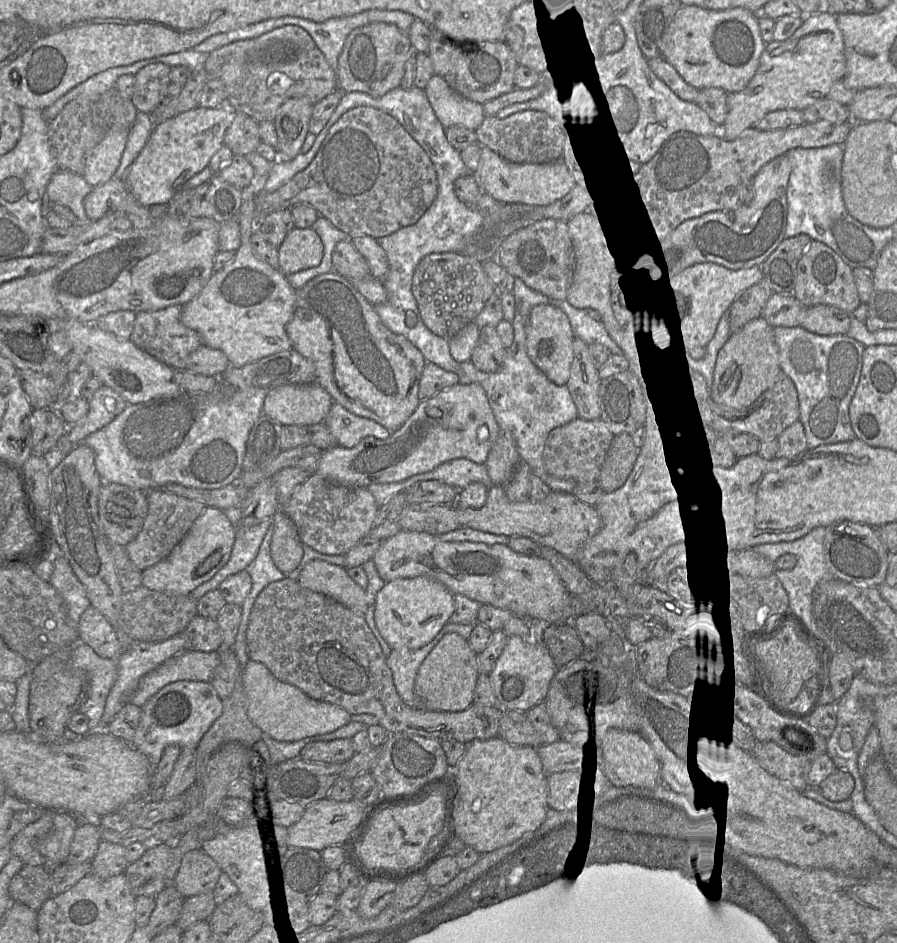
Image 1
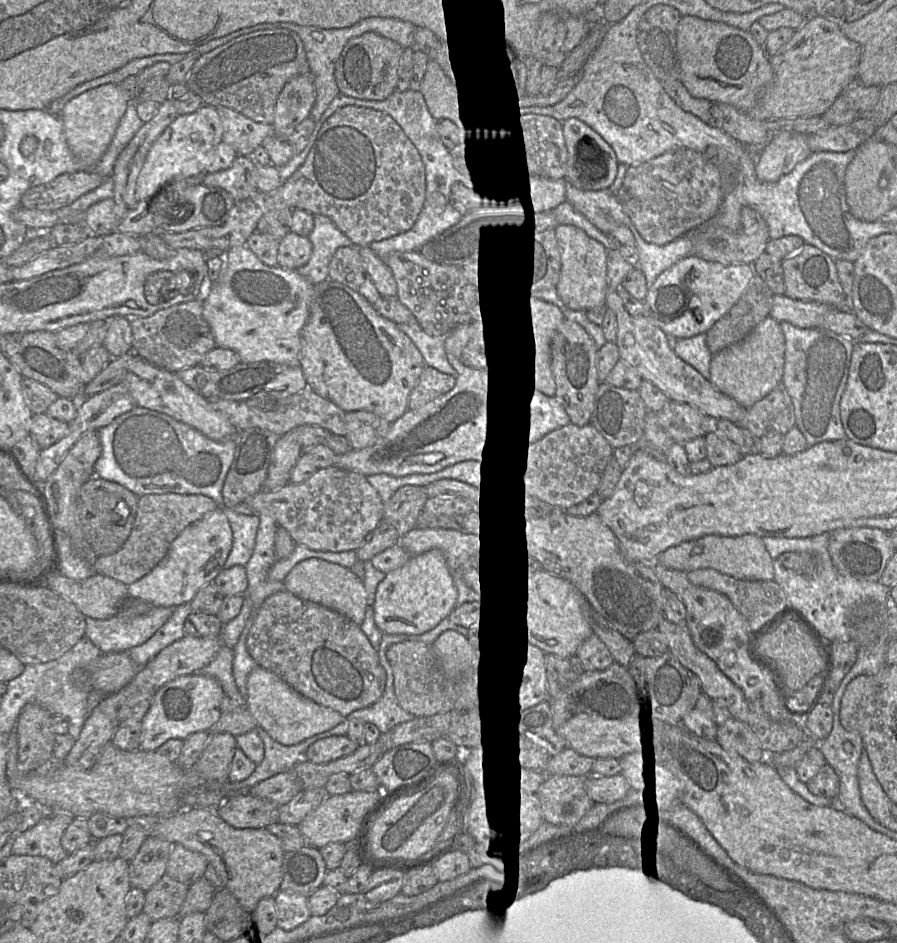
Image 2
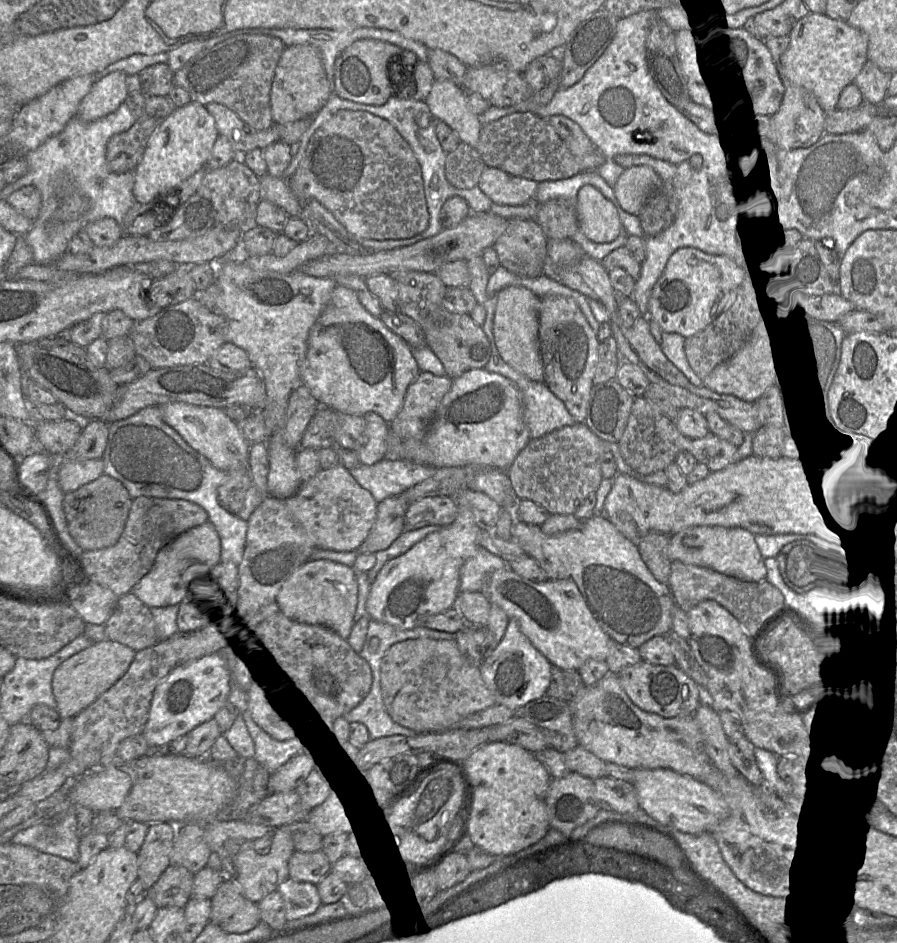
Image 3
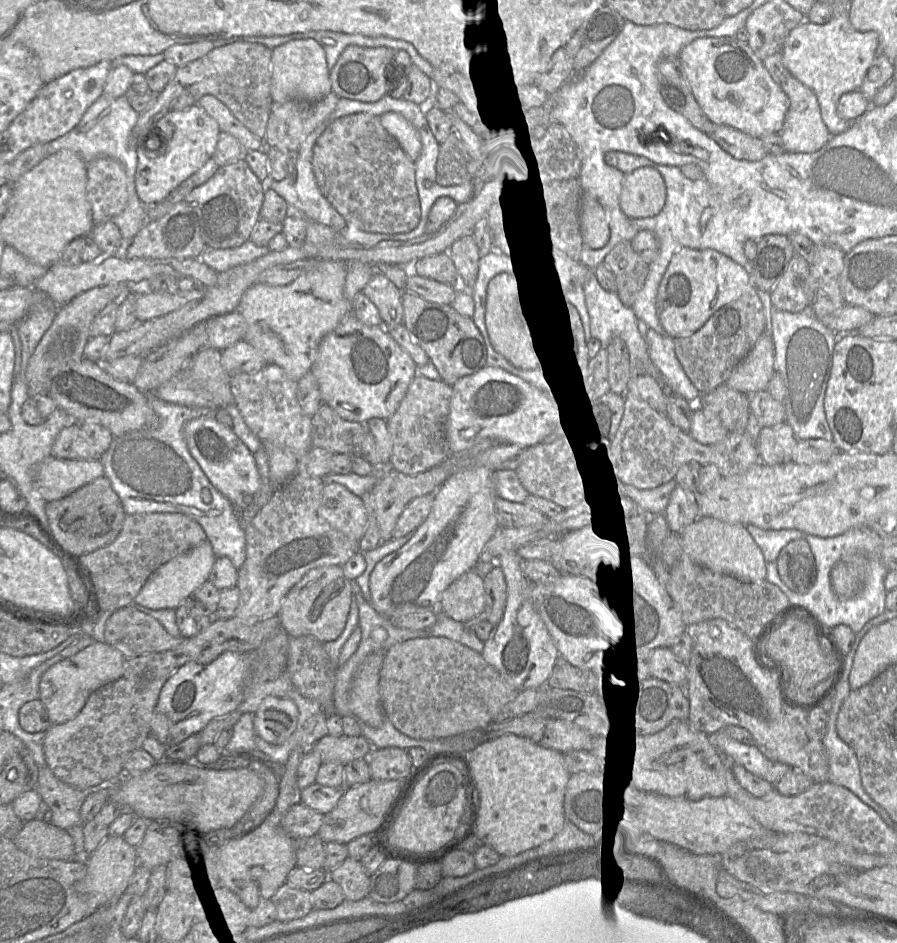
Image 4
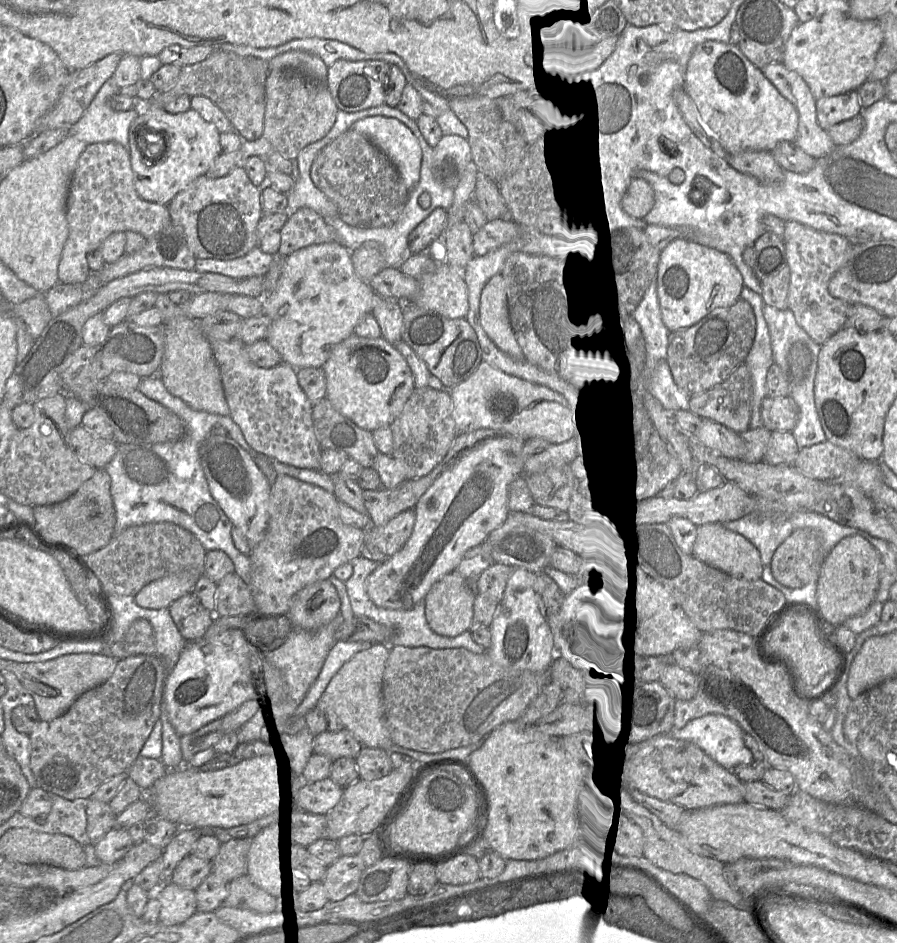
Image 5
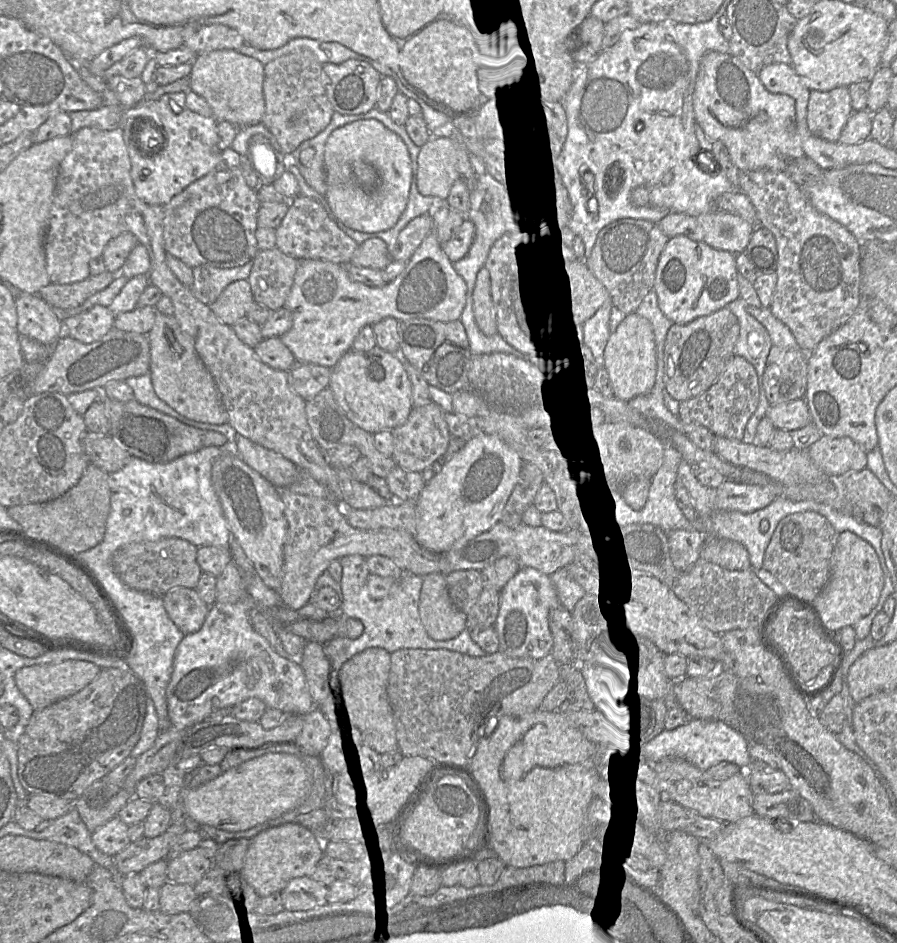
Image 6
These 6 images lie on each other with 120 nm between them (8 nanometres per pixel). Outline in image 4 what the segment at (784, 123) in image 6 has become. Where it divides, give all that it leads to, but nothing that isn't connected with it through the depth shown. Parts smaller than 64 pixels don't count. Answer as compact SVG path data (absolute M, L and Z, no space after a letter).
M703 37L687 44L679 54L693 96L707 119L752 137L779 133L789 99L774 82L747 42L735 37Z

